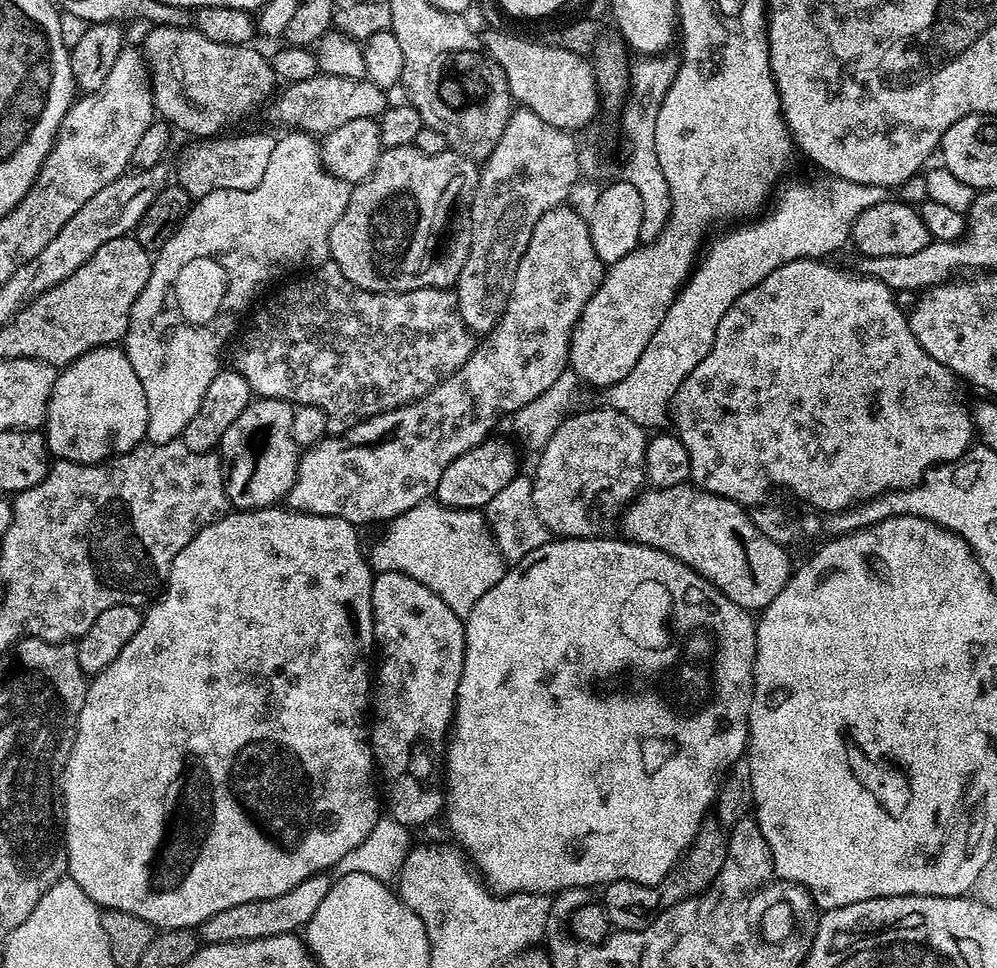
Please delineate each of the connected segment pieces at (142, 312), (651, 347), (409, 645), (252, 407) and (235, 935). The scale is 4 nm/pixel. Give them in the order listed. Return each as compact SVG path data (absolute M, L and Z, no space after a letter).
M289 131L288 136L280 136L276 141L273 152L270 153L270 163L266 166L266 174L258 186L250 190L214 190L210 194L199 197L189 207L184 221L178 226L178 230L155 253L152 261L152 273L138 298L132 307L128 332L124 335L122 347L128 353L130 366L134 366L134 374L138 374L138 382L142 382L142 390L146 390L146 406L148 407L148 434L149 444L168 444L171 440L180 440L183 437L186 426L194 414L198 414L198 406L202 406L202 398L206 398L206 390L210 382L214 382L214 374L222 370L220 364L220 344L228 340L224 331L243 314L253 307L252 299L263 290L267 284L275 285L279 276L287 277L289 274L299 273L301 270L311 270L320 267L329 259L328 243L330 242L330 230L334 230L334 222L342 218L342 210L346 210L346 202L350 198L352 188L342 178L328 171L320 161L320 145L307 132Z
M836 180L833 188L811 188L808 184L788 184L784 189L779 189L780 197L776 200L776 209L769 216L761 215L761 220L753 219L751 222L744 222L741 228L732 228L724 232L706 251L699 257L698 263L693 267L691 276L684 281L680 293L674 298L670 310L666 310L666 318L662 318L662 326L654 330L650 342L646 342L646 350L642 350L642 358L622 378L622 382L611 384L606 389L607 407L618 410L630 418L637 420L646 430L660 430L670 420L670 409L672 399L682 386L682 382L710 354L710 346L714 346L714 334L718 334L718 322L734 306L734 302L743 292L750 290L762 278L766 278L775 268L782 266L791 260L818 260L828 258L831 252L839 250L843 244L847 245L852 232L852 223L870 206L880 204L889 199L889 189L882 186L870 186L859 184L849 180Z
M376 572L372 577L372 631L375 643L378 645L378 652L384 655L384 661L380 664L380 680L378 676L380 693L377 696L375 693L374 696L374 712L376 708L377 720L371 721L370 724L370 743L372 745L372 755L378 765L379 775L381 772L388 779L388 804L386 800L386 808L390 816L399 823L407 826L424 824L427 822L428 816L432 816L436 812L435 806L428 804L427 796L427 780L431 778L432 771L436 768L435 762L432 761L432 740L442 739L441 741L443 741L445 739L456 711L456 697L460 690L462 666L464 665L464 620L454 610L450 610L450 606L446 606L446 602L442 602L442 598L438 594L434 594L434 590L427 588L422 582L418 582L401 572Z
M256 398L246 406L246 410L242 410L242 414L238 414L238 418L234 418L230 430L226 430L218 452L226 469L224 485L233 509L251 510L279 505L294 486L301 453L292 433L293 409L287 400Z
M317 874L306 878L294 890L286 890L286 894L242 902L230 910L222 910L214 914L205 924L199 925L201 941L230 944L238 940L257 940L258 938L274 938L275 936L291 936L308 927L310 918L318 914L318 906L330 894L334 880L331 875Z

